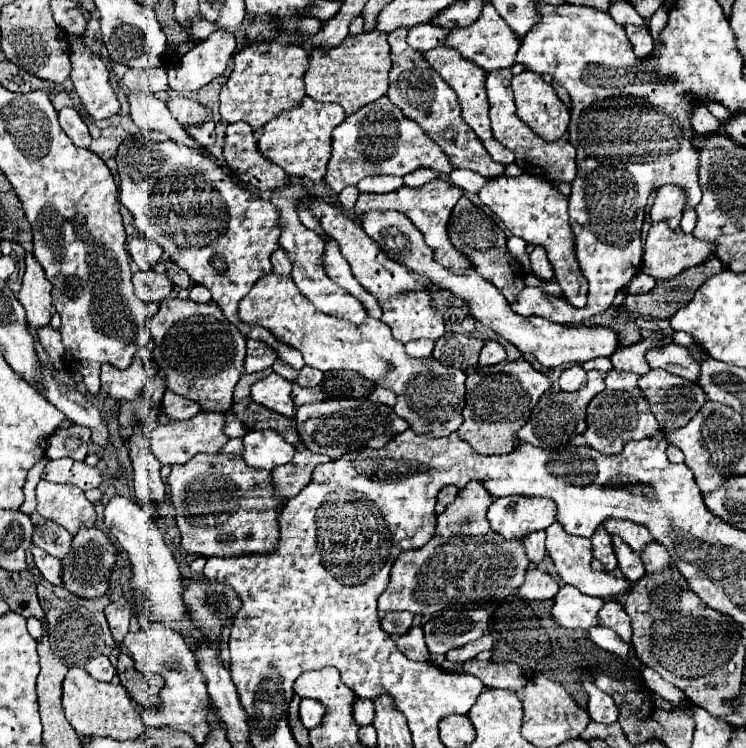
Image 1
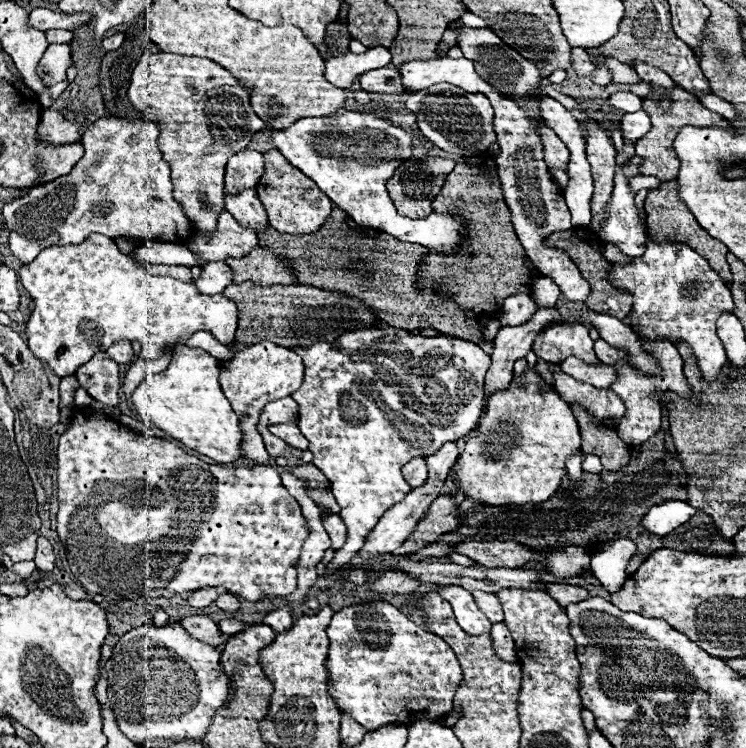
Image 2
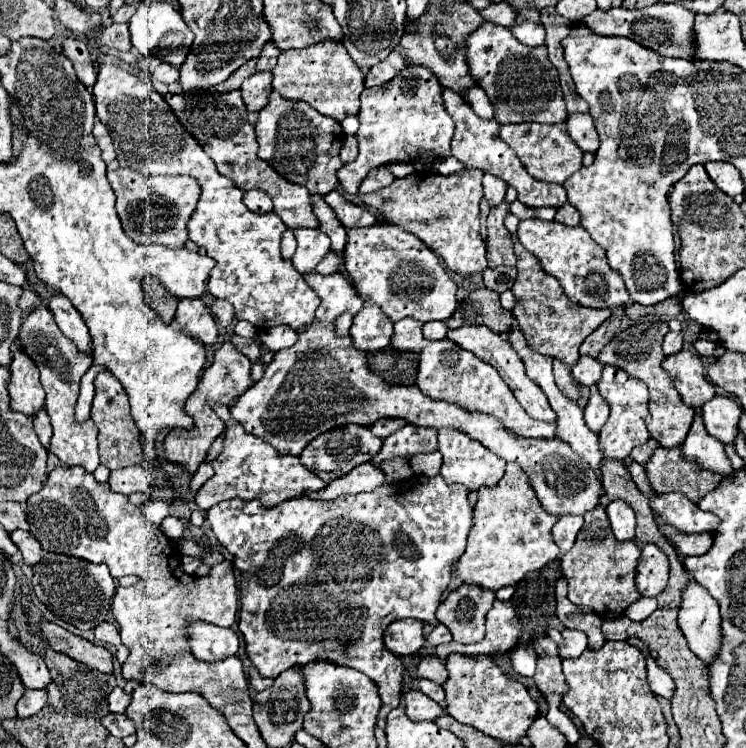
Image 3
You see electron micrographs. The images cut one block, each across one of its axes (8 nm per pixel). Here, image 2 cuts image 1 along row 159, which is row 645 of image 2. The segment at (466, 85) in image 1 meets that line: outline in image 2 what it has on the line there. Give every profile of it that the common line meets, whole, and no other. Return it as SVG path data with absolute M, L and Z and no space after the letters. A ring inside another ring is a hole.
M494 624L492 630L490 630L490 636L492 636L494 650L502 660L506 660L506 662L516 662L518 660L514 640L512 640L512 636L510 636L510 632L504 624Z

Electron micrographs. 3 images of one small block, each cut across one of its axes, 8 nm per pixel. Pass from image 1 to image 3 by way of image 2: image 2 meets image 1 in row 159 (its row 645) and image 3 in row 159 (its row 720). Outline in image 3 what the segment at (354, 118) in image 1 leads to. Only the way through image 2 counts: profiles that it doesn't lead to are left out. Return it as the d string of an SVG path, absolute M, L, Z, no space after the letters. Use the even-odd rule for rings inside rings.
M408 66L404 70L404 74L400 74L400 78L394 78L392 82L388 82L388 86L378 86L378 88L366 88L362 92L362 106L360 106L360 128L356 132L356 140L358 140L358 158L350 164L344 164L342 170L338 170L338 180L342 184L342 188L348 194L356 194L360 182L366 178L366 174L372 168L378 166L386 166L390 162L416 162L416 158L420 158L422 154L430 154L432 158L446 158L450 156L450 142L454 136L454 122L450 118L450 114L444 108L444 100L442 100L442 86L438 82L438 78L422 66Z

